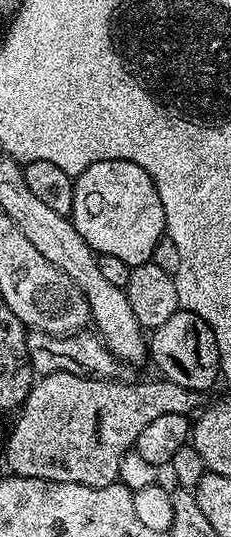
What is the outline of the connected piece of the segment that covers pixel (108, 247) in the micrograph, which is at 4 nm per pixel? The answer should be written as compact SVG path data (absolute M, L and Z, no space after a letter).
M110 159L89 165L80 175L74 176L73 209L71 224L85 237L96 255L118 257L125 265L135 268L151 262L157 241L165 237L167 222L161 197L157 197L155 182L133 161Z

